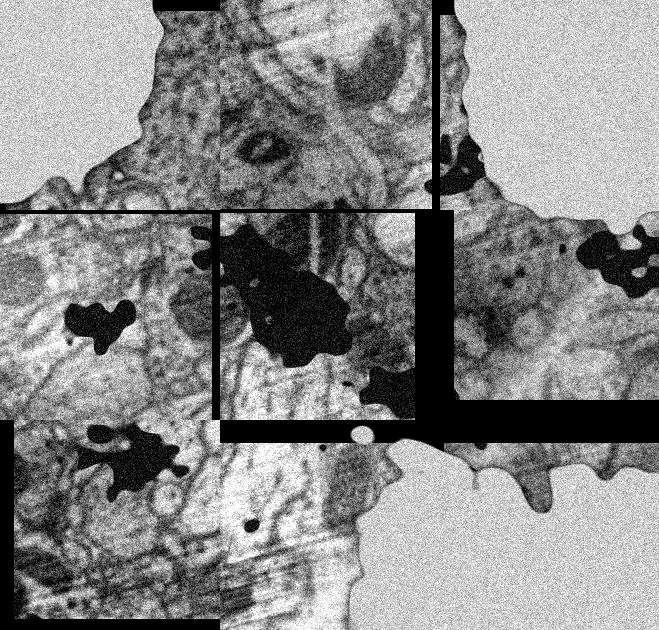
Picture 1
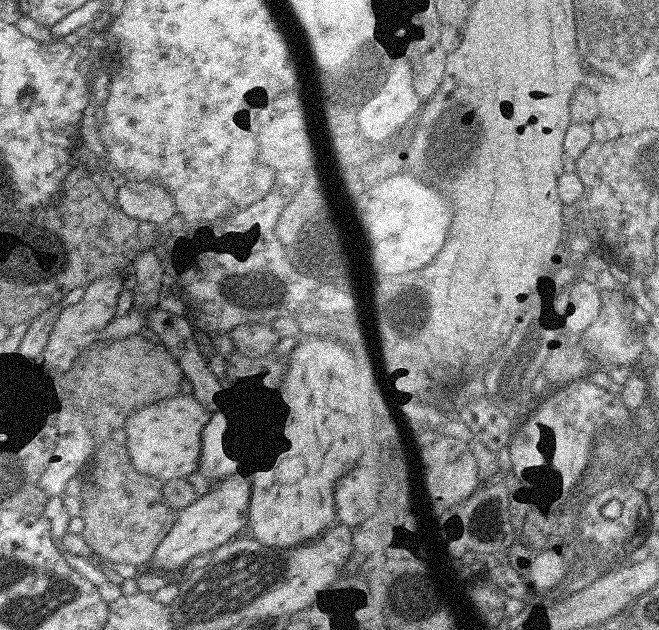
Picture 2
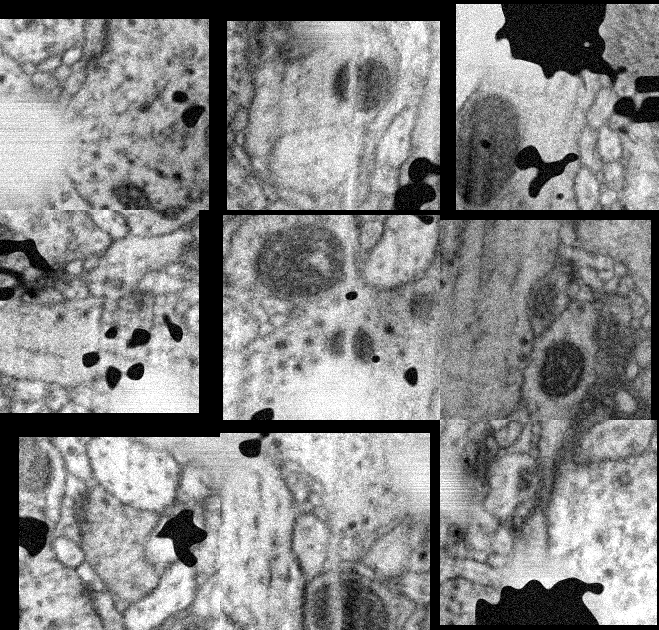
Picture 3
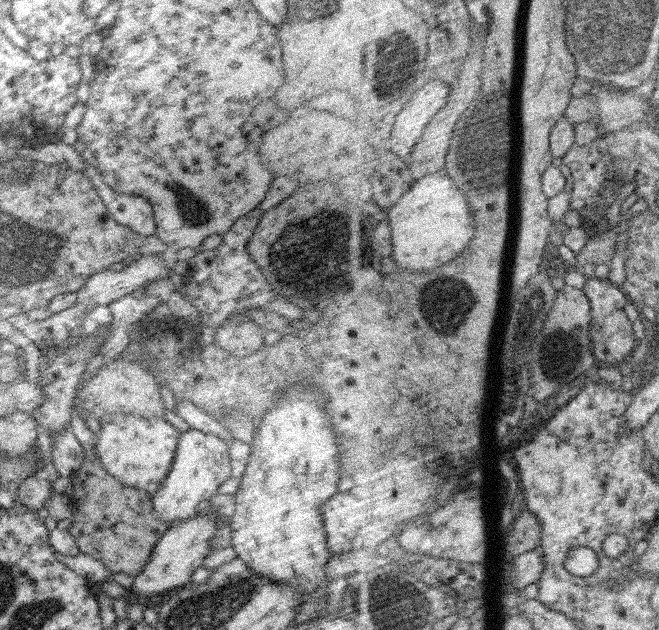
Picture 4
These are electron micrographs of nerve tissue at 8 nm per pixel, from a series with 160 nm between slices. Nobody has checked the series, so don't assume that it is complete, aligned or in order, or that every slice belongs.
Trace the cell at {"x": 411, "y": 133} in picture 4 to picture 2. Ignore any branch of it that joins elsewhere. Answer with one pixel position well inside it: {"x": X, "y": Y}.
{"x": 385, "y": 116}

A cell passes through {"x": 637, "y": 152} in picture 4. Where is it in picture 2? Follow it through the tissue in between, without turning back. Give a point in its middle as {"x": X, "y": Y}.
{"x": 644, "y": 181}

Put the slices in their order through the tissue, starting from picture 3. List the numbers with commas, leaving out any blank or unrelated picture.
3, 4, 2, 1

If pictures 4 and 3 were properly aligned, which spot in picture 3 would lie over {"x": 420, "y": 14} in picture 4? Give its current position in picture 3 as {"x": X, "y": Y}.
{"x": 404, "y": 32}

